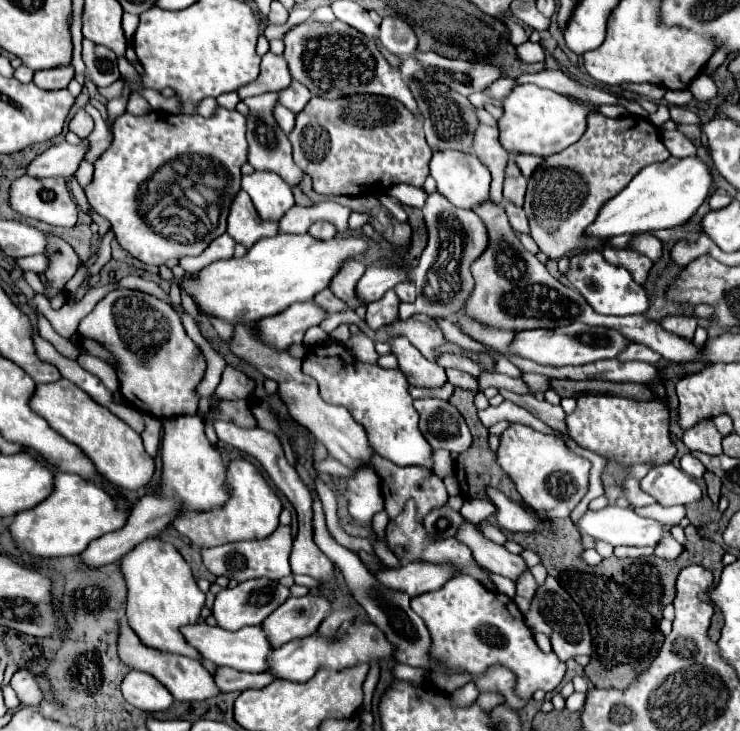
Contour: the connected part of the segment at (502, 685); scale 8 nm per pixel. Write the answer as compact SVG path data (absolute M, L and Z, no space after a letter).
M491 666L487 668L479 678L475 678L477 686L481 688L481 692L493 690L493 692L501 692L505 696L505 702L512 708L522 708L526 705L527 701L519 698L515 694L515 674L505 668L505 666Z

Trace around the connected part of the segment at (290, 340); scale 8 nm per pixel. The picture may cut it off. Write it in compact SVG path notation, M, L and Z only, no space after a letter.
M313 300L295 302L285 312L257 322L257 334L265 344L275 346L277 350L287 350L291 344L301 344L305 330L321 324L325 316L327 312Z

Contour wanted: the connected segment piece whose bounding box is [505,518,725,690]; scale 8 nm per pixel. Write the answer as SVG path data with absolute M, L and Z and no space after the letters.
M569 518L555 520L563 524L559 532L505 532L507 540L515 540L523 548L531 548L539 554L549 576L553 576L581 606L587 616L591 636L593 636L593 656L591 664L585 666L585 676L597 688L629 688L629 684L649 668L663 644L663 634L659 630L661 612L667 598L675 594L675 580L681 568L689 564L701 564L713 572L714 585L719 583L723 572L723 546L697 534L695 526L685 532L685 550L675 560L665 560L655 554L647 558L607 558L597 566L589 566L581 560L581 536Z

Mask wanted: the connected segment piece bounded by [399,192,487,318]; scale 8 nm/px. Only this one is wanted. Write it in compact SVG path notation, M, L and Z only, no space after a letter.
M433 192L427 196L423 206L423 218L427 226L427 246L419 258L415 272L417 300L413 304L399 306L399 318L409 318L417 312L427 314L431 318L447 318L453 316L459 308L463 308L465 300L475 288L475 280L469 272L469 266L475 258L483 254L481 250L481 234L487 238L487 230L481 224L479 216L473 210L463 210L453 206L443 194Z

